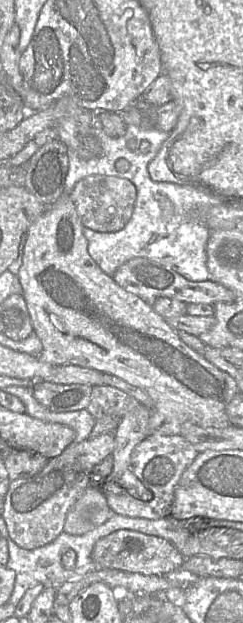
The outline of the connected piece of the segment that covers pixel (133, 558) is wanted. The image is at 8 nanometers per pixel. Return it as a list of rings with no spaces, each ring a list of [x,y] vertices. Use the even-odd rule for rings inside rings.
[[[119,530],[99,539],[92,551],[97,569],[114,569],[142,575],[165,576],[179,570],[185,558],[169,541],[133,530]]]

